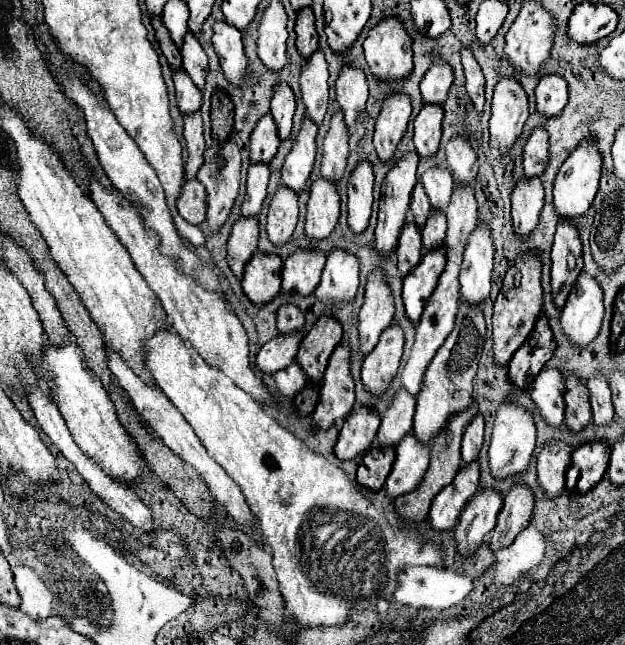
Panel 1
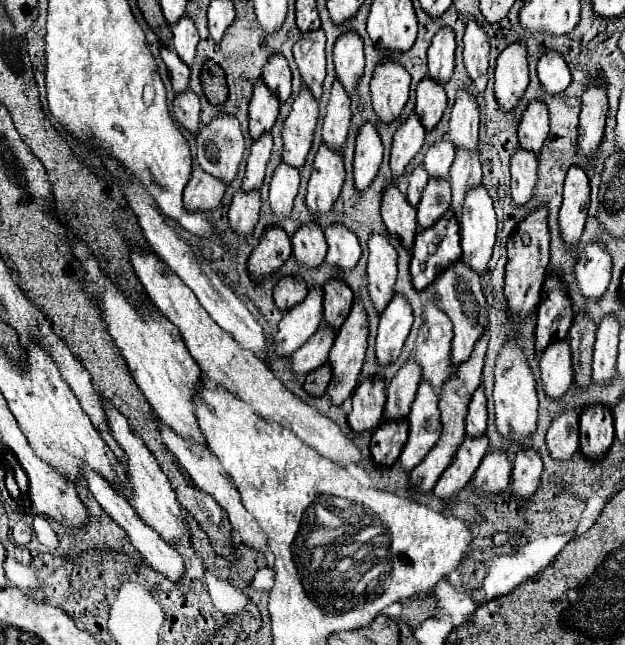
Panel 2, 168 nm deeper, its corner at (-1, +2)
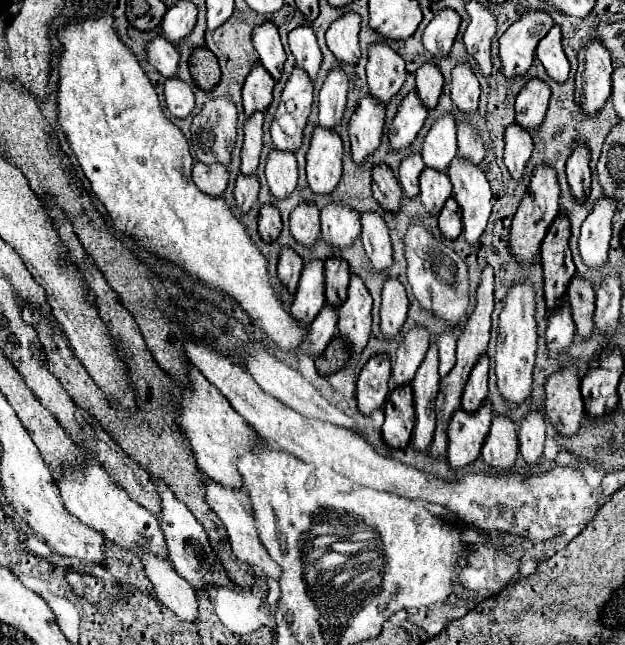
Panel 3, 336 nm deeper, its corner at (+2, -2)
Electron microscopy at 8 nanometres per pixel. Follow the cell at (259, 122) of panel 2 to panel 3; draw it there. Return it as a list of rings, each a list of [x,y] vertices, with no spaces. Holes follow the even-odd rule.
[[[259,60],[251,66],[251,72],[245,78],[243,84],[243,108],[245,114],[251,116],[257,110],[267,110],[267,106],[271,104],[273,98],[273,84],[275,80],[271,78],[271,74],[267,74],[267,70],[263,68],[263,64],[259,64]]]

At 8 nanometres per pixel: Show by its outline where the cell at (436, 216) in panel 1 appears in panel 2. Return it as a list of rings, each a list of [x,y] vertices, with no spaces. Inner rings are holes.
[[[430,180],[422,192],[418,204],[418,224],[426,230],[434,226],[450,208],[450,184],[448,180]]]

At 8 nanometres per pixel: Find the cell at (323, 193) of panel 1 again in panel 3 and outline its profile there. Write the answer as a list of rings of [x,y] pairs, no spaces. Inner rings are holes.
[[[315,128],[313,130],[313,138],[311,138],[311,146],[307,150],[307,180],[313,192],[317,194],[327,194],[331,192],[339,180],[341,180],[341,156],[343,156],[343,142],[341,136],[331,130],[327,132],[327,128]]]

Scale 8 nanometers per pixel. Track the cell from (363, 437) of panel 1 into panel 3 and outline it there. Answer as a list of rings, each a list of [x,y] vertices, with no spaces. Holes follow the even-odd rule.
[[[377,354],[377,356],[369,358],[367,364],[363,366],[359,380],[357,380],[357,404],[365,416],[369,416],[375,408],[381,408],[385,404],[387,392],[389,392],[389,386],[387,386],[389,376],[391,376],[391,360],[387,354]]]

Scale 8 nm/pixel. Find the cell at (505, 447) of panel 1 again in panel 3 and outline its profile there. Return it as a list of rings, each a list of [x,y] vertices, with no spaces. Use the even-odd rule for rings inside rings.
[[[529,280],[517,282],[505,296],[503,310],[499,314],[499,328],[497,328],[497,386],[501,396],[511,404],[521,404],[531,394],[531,380],[533,380],[533,364],[537,352],[537,320],[535,320],[535,290]]]

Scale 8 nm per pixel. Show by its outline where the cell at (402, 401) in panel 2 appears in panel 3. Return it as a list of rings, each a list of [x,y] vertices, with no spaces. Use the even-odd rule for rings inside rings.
[[[413,326],[397,348],[393,364],[393,382],[395,386],[409,384],[421,366],[425,352],[429,348],[429,330],[425,326]]]

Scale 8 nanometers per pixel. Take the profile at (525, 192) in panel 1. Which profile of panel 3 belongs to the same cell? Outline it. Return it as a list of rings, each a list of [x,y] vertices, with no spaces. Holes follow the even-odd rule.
[[[511,124],[505,130],[505,160],[503,162],[515,180],[521,178],[525,170],[525,162],[529,160],[531,152],[533,152],[531,134],[525,128]]]

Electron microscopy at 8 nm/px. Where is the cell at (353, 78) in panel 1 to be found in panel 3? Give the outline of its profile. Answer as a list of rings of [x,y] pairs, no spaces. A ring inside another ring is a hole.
[[[347,12],[329,26],[327,46],[339,62],[355,64],[359,60],[361,56],[357,40],[359,28],[361,28],[361,16],[357,12]]]

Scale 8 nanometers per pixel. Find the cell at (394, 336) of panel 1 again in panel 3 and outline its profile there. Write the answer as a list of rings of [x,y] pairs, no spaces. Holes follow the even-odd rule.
[[[387,278],[381,292],[381,330],[393,338],[407,318],[407,294],[397,278]]]

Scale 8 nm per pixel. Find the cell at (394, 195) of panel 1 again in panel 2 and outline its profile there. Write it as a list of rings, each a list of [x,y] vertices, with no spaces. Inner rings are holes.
[[[412,114],[396,130],[394,142],[392,142],[392,156],[390,156],[390,170],[392,170],[394,182],[398,182],[398,178],[404,174],[406,166],[410,164],[410,160],[422,150],[424,134],[426,134],[426,130],[420,124],[416,114]]]

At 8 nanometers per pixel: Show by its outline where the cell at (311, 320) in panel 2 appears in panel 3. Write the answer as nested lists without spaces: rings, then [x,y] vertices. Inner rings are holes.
[[[309,260],[303,266],[301,280],[295,292],[295,302],[291,306],[291,314],[301,324],[311,324],[325,304],[327,302],[325,302],[323,260]]]

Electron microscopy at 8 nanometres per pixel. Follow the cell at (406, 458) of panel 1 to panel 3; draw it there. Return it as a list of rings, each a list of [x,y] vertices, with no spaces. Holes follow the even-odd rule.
[[[435,344],[429,346],[419,372],[415,374],[413,396],[415,396],[415,430],[413,430],[413,448],[423,452],[429,448],[435,430],[435,398],[439,390],[439,356],[435,352]]]

